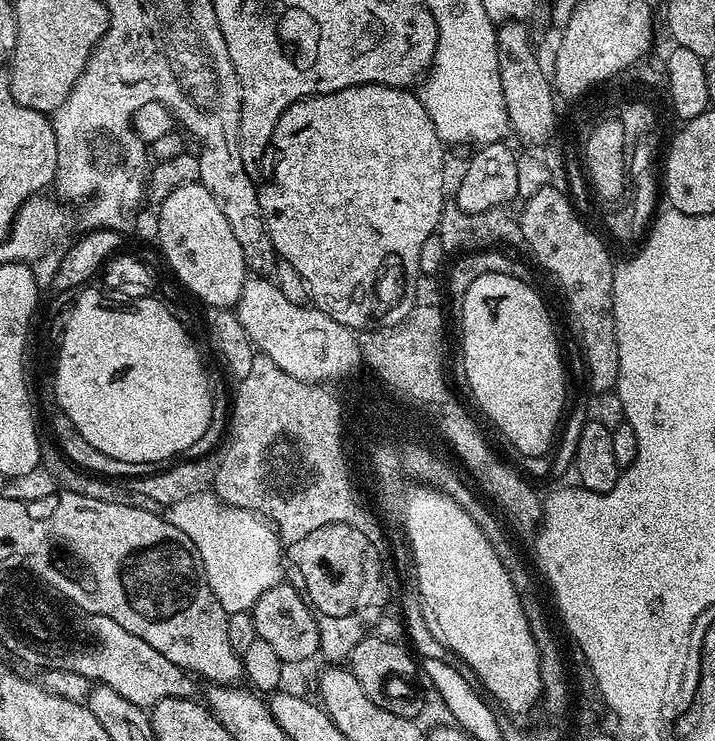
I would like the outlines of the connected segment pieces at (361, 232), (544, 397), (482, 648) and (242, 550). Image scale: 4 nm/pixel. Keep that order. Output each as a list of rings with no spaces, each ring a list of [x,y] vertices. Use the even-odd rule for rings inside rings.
[[[363,84],[350,86],[346,90],[338,90],[321,96],[305,96],[303,100],[294,102],[278,118],[278,126],[274,126],[271,147],[280,157],[272,168],[272,181],[258,191],[258,202],[262,210],[262,218],[266,230],[270,234],[270,242],[274,242],[274,250],[281,261],[284,260],[293,268],[295,275],[306,276],[311,284],[311,303],[320,308],[330,318],[342,326],[355,329],[358,324],[356,304],[362,304],[362,290],[370,288],[372,276],[377,274],[376,266],[388,252],[400,252],[402,260],[408,266],[409,275],[419,270],[416,266],[418,254],[422,254],[422,242],[430,238],[440,227],[440,215],[446,203],[444,197],[444,151],[446,145],[438,138],[438,130],[434,130],[434,122],[430,122],[430,114],[422,106],[419,95],[406,88],[391,88],[385,84]]]
[[[482,274],[482,278],[466,290],[464,301],[458,309],[458,343],[468,360],[470,377],[466,383],[467,391],[472,391],[477,406],[488,415],[489,422],[524,456],[540,456],[548,447],[553,447],[561,427],[556,420],[556,412],[565,415],[560,411],[560,392],[566,396],[570,392],[570,384],[564,381],[564,360],[560,357],[560,344],[556,341],[552,316],[543,298],[532,286],[529,281],[519,280],[510,274]]]
[[[412,486],[404,494],[404,531],[415,565],[414,583],[420,587],[419,599],[449,653],[461,656],[480,679],[479,687],[498,703],[505,704],[509,713],[536,708],[541,699],[539,646],[532,637],[521,593],[512,585],[510,572],[480,525],[446,493],[429,486]]]
[[[209,490],[194,494],[194,498],[185,498],[182,502],[167,505],[166,519],[178,526],[178,530],[182,530],[182,534],[186,534],[190,542],[194,542],[202,558],[204,576],[208,580],[210,590],[214,590],[225,612],[249,611],[258,602],[258,598],[266,594],[266,590],[281,583],[283,576],[280,575],[283,574],[284,568],[286,569],[286,564],[282,559],[280,537],[276,528],[261,513],[250,508],[234,508],[221,500],[215,491]]]

